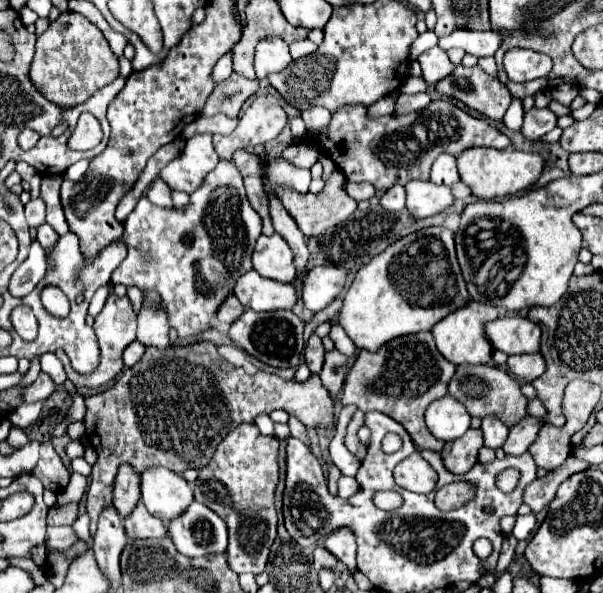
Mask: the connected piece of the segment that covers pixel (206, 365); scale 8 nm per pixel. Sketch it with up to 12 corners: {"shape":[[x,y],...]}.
{"shape":[[148,347],[86,397],[90,533],[120,463],[202,469],[240,423],[284,409],[334,431],[314,373]]}

